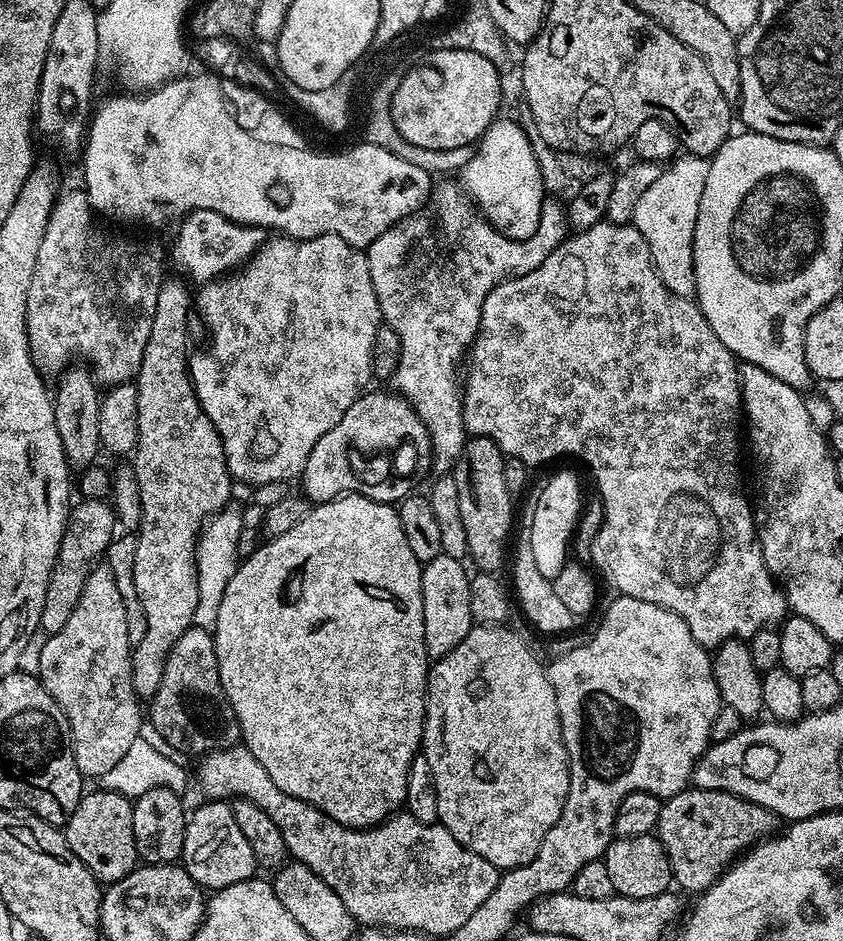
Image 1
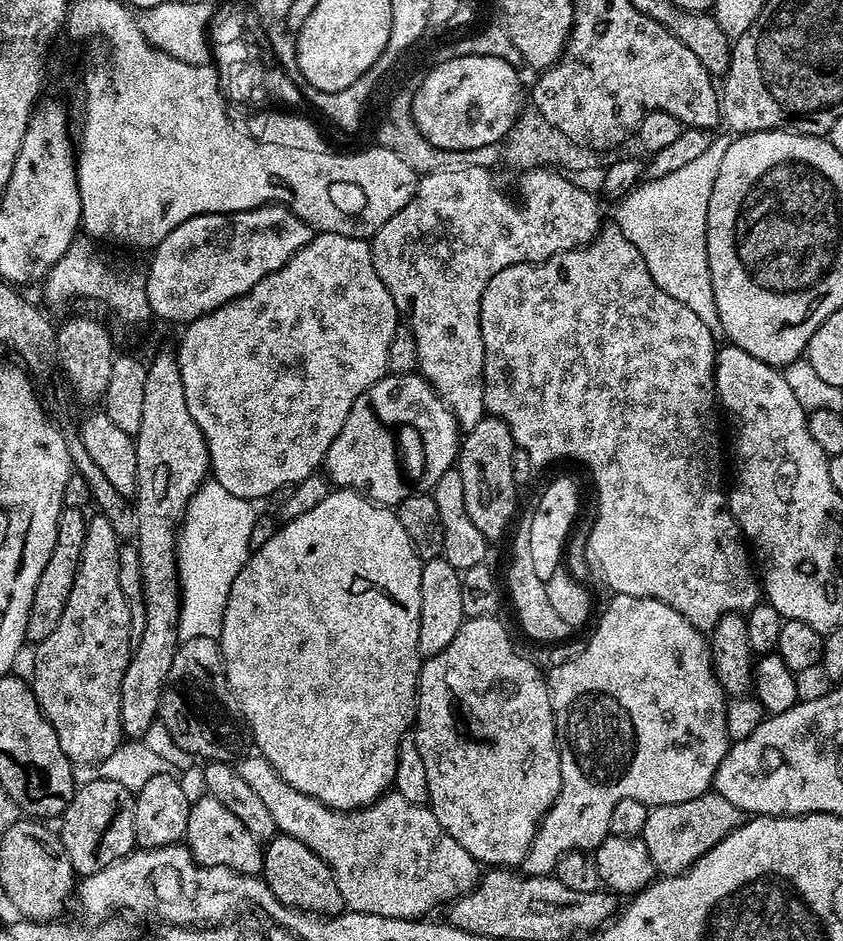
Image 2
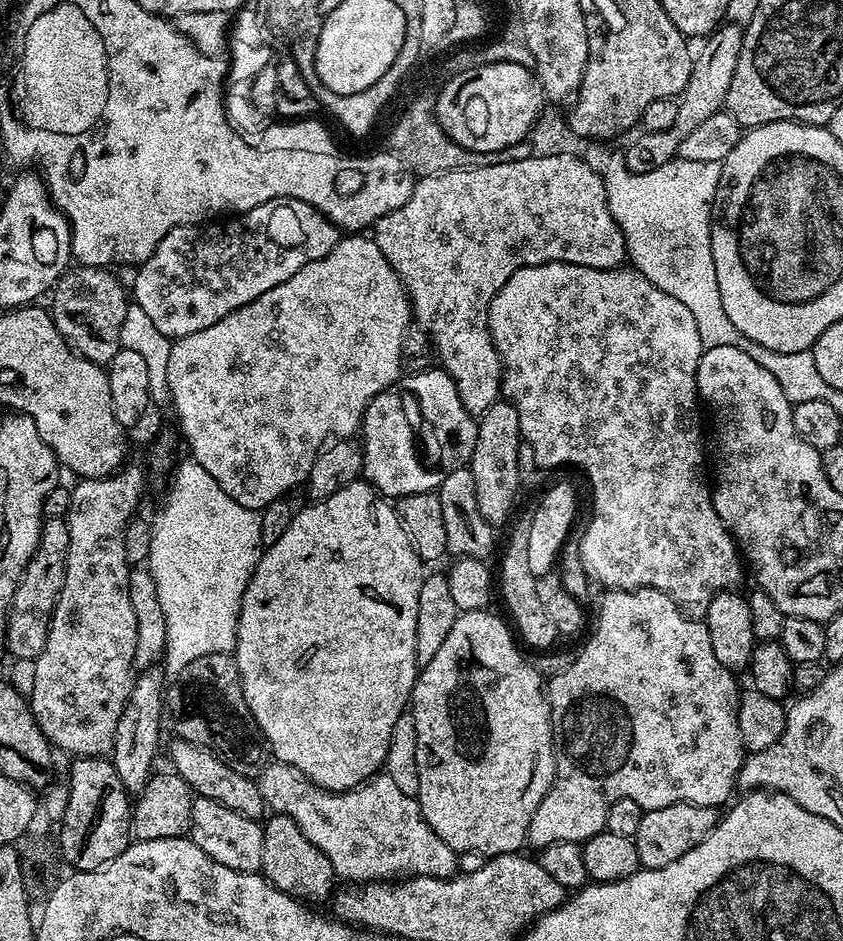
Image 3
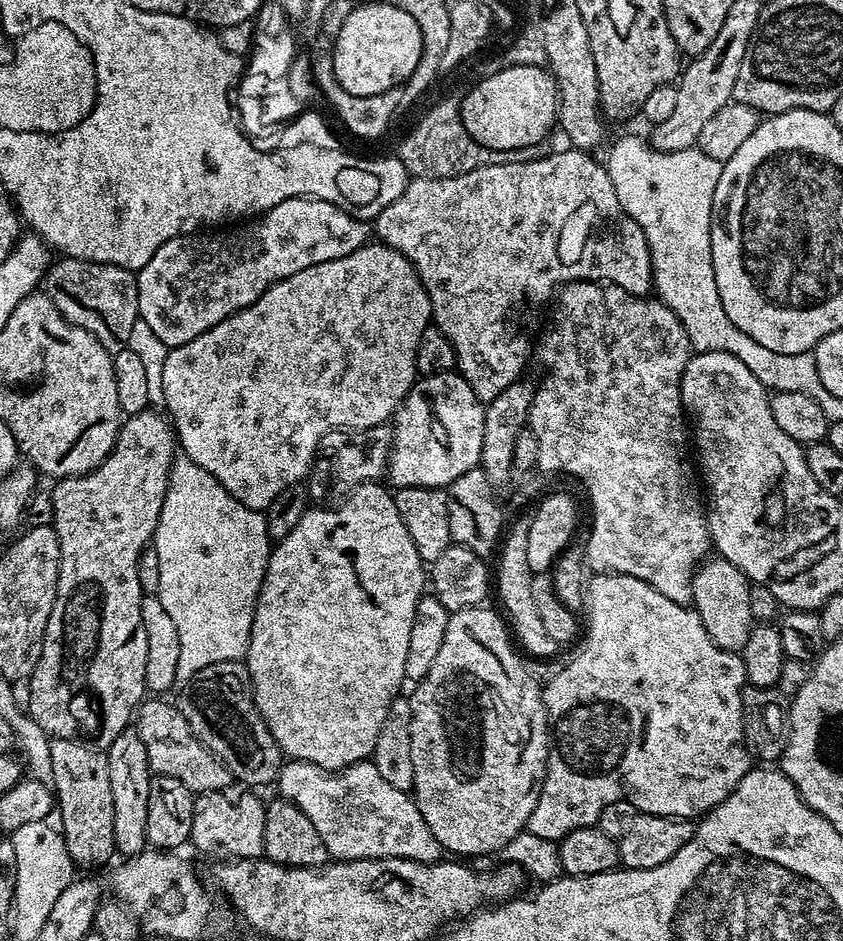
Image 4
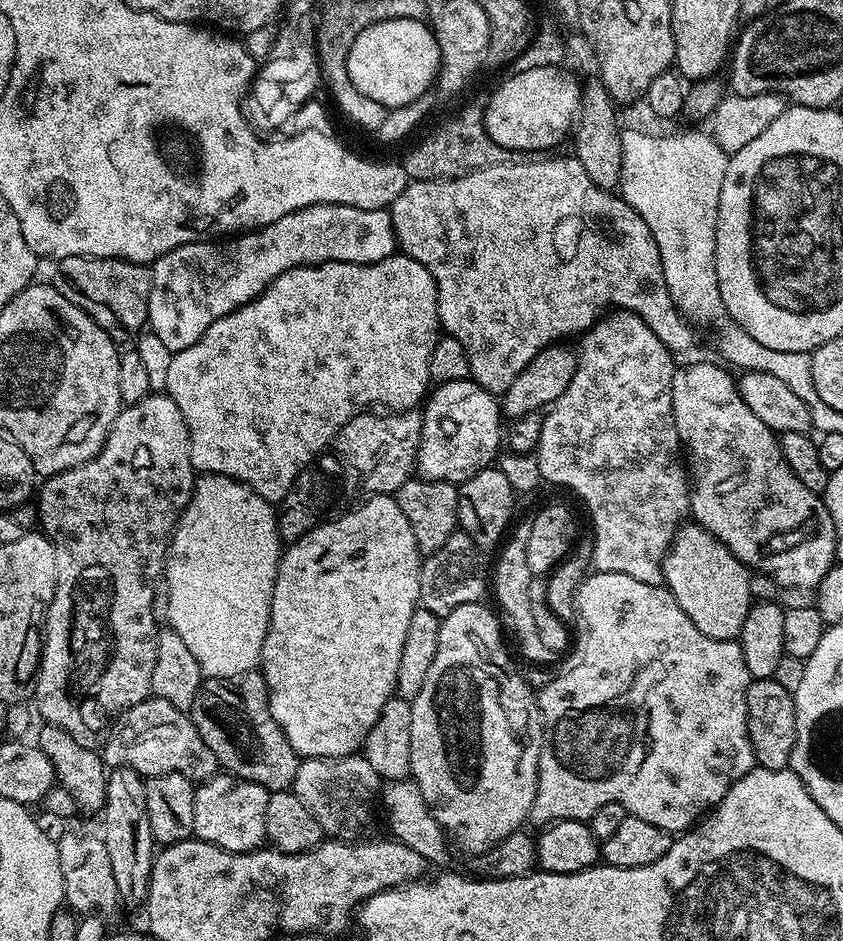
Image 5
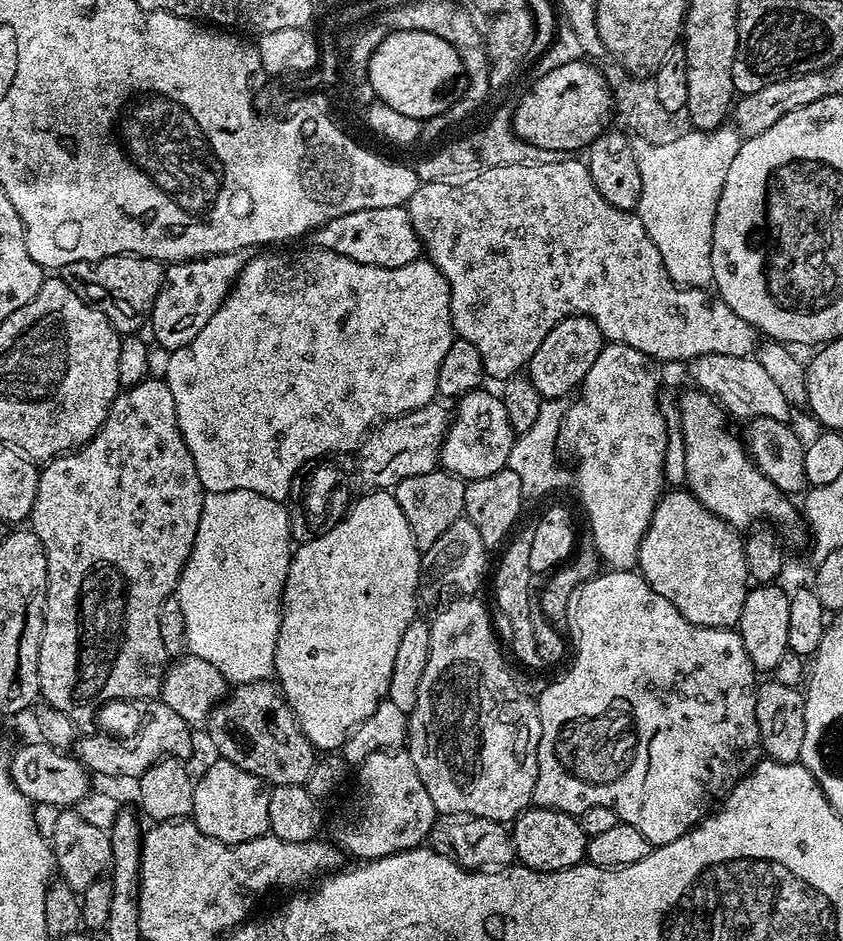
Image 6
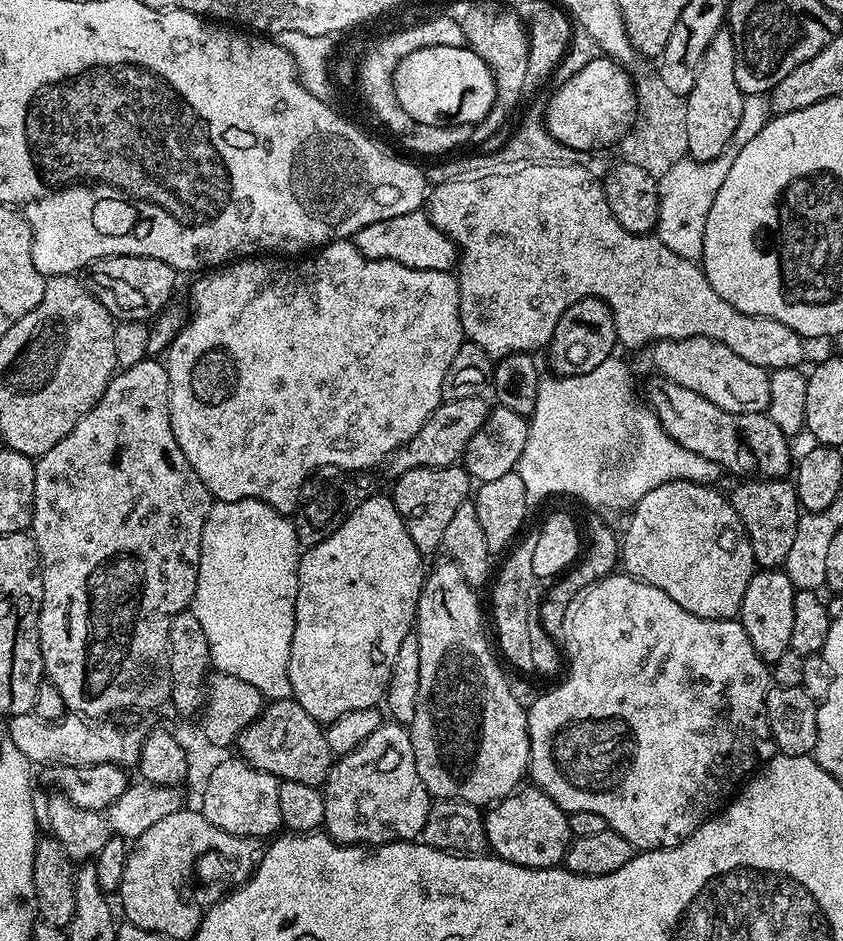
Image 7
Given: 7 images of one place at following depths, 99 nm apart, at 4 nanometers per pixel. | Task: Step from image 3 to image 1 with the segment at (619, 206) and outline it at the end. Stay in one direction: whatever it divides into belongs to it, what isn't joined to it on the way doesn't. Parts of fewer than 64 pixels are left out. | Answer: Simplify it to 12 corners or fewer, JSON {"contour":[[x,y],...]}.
{"contour":[[681,155],[631,223],[669,290],[695,297],[694,222],[709,161]]}

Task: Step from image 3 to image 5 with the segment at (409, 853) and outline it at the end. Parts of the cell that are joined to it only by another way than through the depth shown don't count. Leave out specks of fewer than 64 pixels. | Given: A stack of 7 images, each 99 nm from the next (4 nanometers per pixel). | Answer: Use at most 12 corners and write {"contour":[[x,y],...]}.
{"contour":[[362,754],[301,759],[291,791],[325,837],[367,826],[382,778]]}

